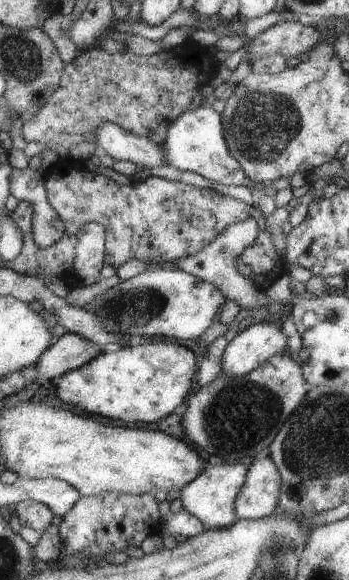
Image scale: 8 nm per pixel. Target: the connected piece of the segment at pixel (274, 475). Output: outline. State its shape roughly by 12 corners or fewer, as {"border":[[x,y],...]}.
{"border":[[266,456],[248,465],[236,518],[262,519],[279,503],[282,476]]}

